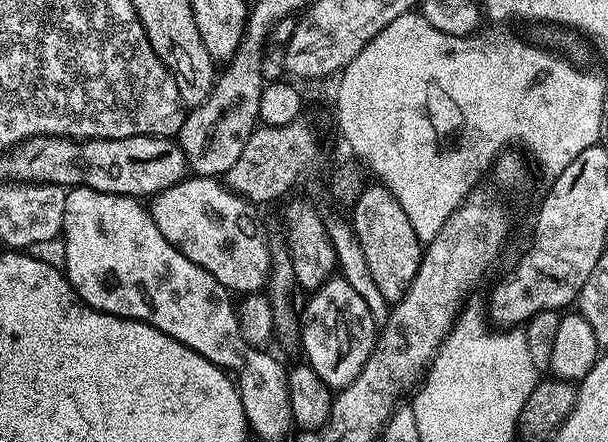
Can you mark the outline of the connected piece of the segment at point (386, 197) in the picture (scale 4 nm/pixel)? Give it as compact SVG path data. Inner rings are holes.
M374 182L374 185L371 183L363 189L355 202L352 223L360 258L368 262L377 289L389 305L397 304L410 288L412 278L416 278L424 251L423 243L412 230L412 222L408 222L408 214L404 214L404 206L396 202L396 198L381 182Z

